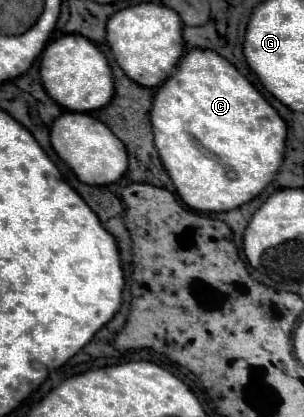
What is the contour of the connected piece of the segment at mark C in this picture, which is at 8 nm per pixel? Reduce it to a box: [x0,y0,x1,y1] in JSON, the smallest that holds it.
[150,48,286,212]

